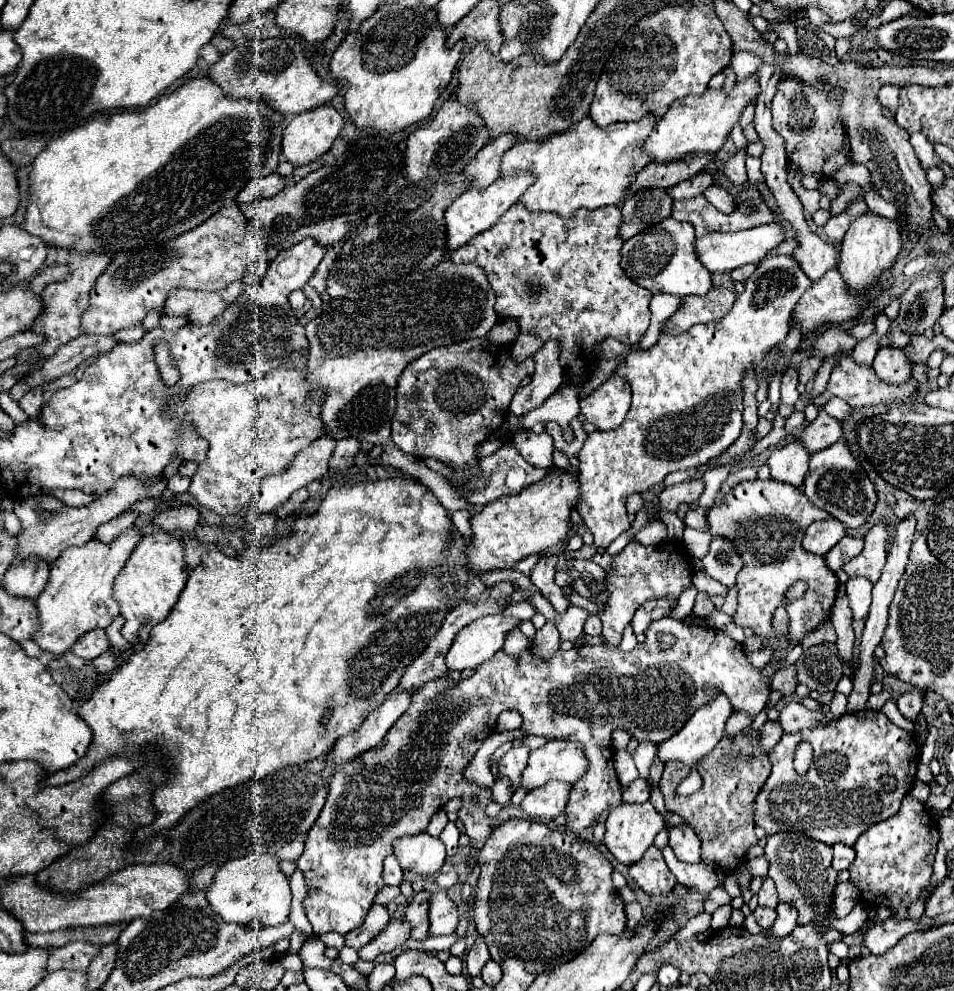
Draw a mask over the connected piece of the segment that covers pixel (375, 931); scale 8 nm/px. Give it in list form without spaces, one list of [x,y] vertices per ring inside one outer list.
[[[372,904],[364,924],[360,928],[356,928],[354,932],[346,934],[346,946],[352,946],[356,950],[360,950],[362,946],[366,946],[368,942],[372,942],[390,922],[390,916],[386,912],[386,906],[380,904]]]

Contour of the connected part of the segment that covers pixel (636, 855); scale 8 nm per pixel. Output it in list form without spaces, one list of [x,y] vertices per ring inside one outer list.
[[[650,802],[644,804],[620,804],[614,810],[610,810],[606,818],[606,836],[604,844],[614,854],[614,858],[622,864],[634,864],[642,858],[642,854],[652,846],[656,834],[664,828],[664,818]]]

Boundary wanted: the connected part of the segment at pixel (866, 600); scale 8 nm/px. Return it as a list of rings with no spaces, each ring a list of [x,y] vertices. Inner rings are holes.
[[[864,577],[849,578],[845,586],[846,591],[849,591],[852,620],[856,622],[856,620],[866,618],[872,602],[872,586],[870,586],[870,580]]]

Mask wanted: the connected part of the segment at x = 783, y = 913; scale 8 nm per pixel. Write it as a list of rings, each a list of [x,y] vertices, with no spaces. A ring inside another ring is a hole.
[[[780,902],[776,910],[778,910],[778,918],[776,918],[774,926],[768,932],[782,938],[782,936],[788,936],[796,928],[796,924],[798,924],[798,912],[794,910],[792,904],[784,904],[784,902]]]

